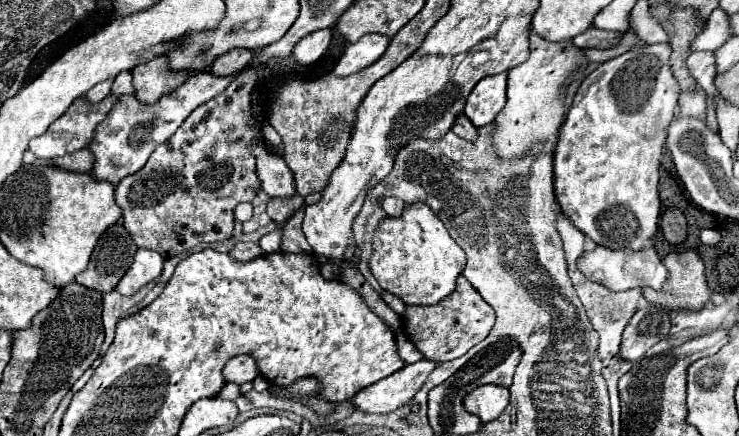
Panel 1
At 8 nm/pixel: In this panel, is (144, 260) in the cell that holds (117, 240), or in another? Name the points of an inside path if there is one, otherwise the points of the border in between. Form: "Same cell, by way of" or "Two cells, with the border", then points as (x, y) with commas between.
Two cells, with the border (115, 290), (118, 281), (124, 277), (126, 271), (132, 266), (134, 255), (139, 248)

